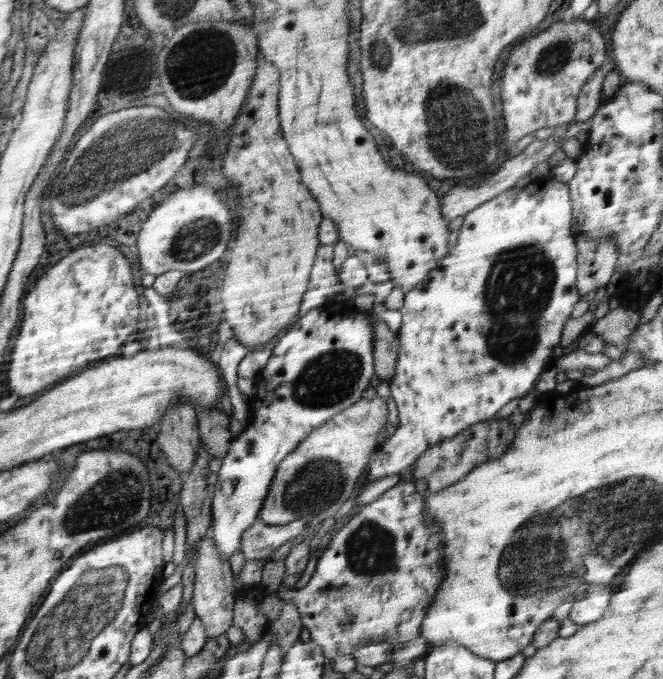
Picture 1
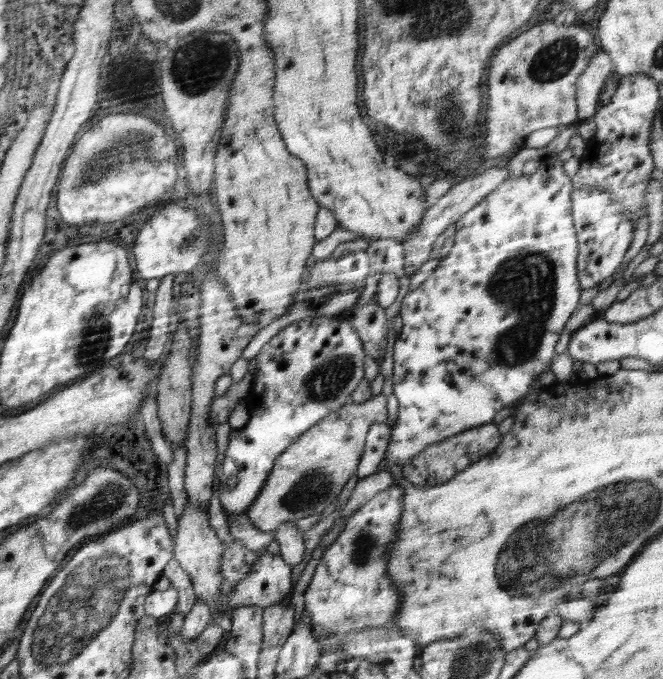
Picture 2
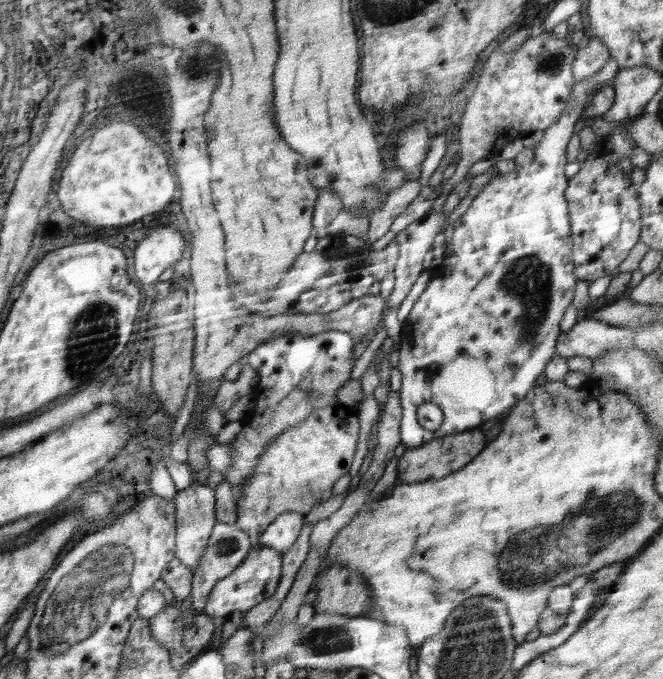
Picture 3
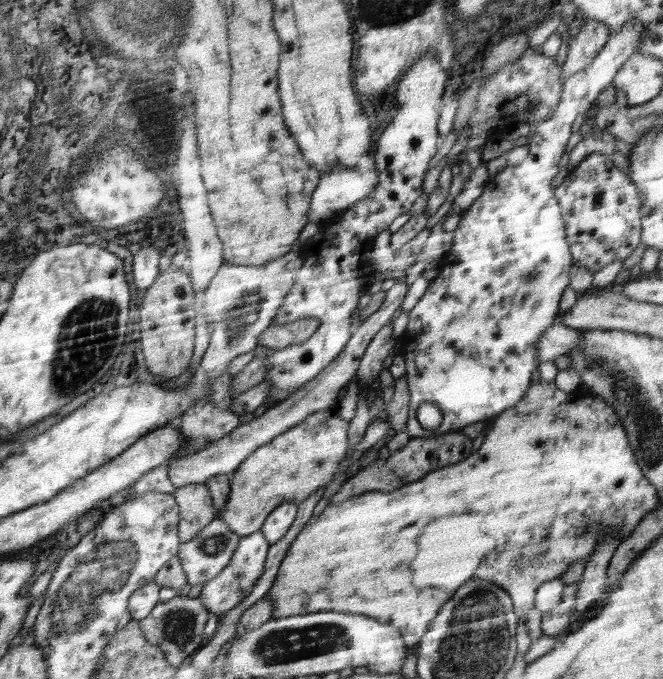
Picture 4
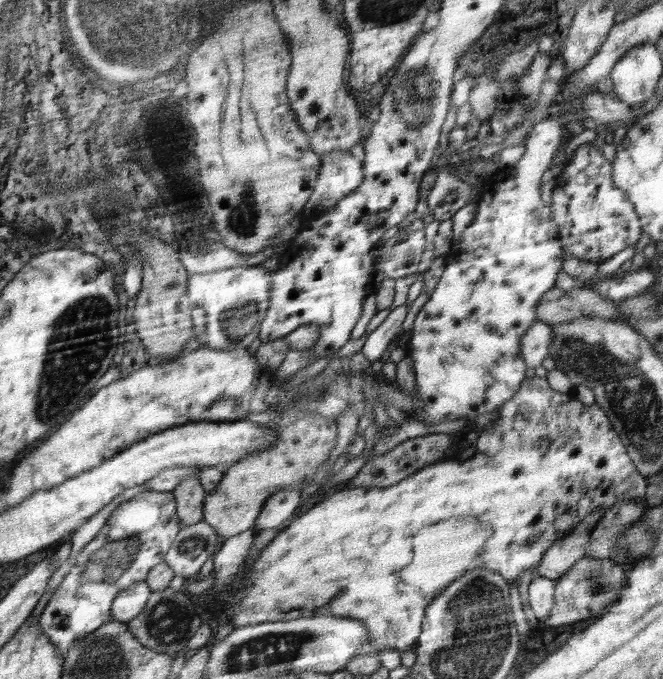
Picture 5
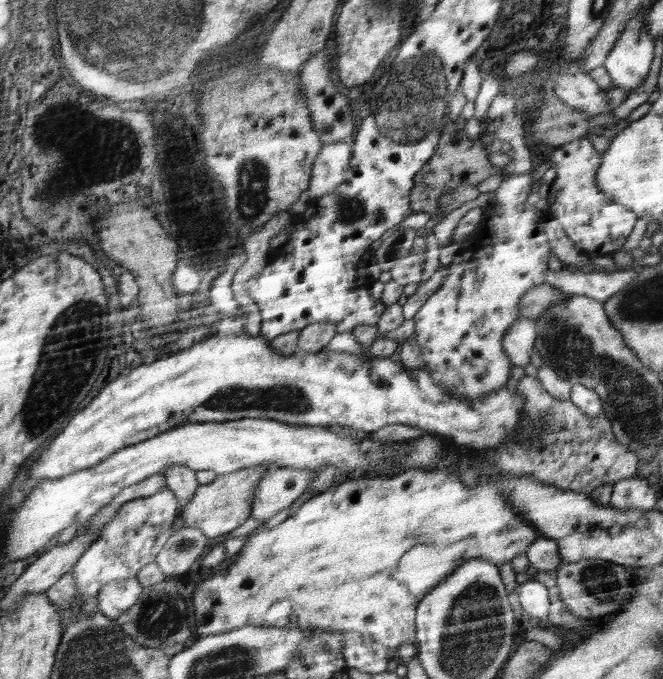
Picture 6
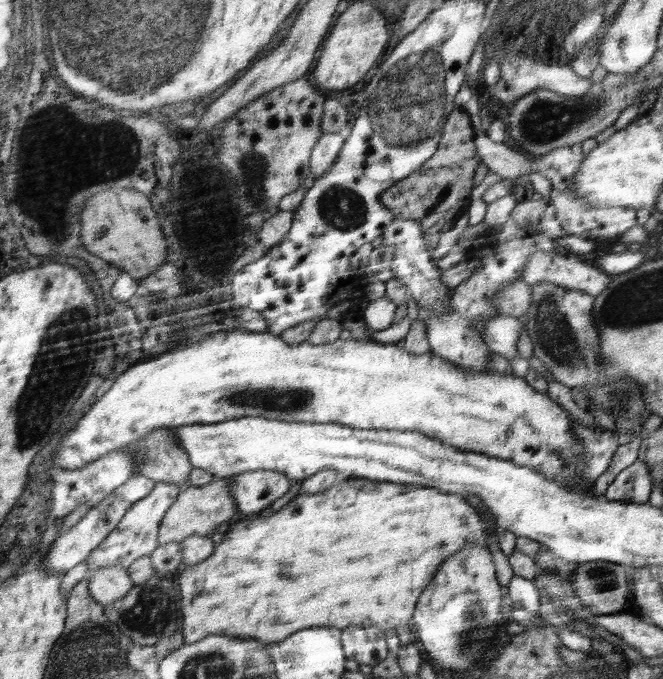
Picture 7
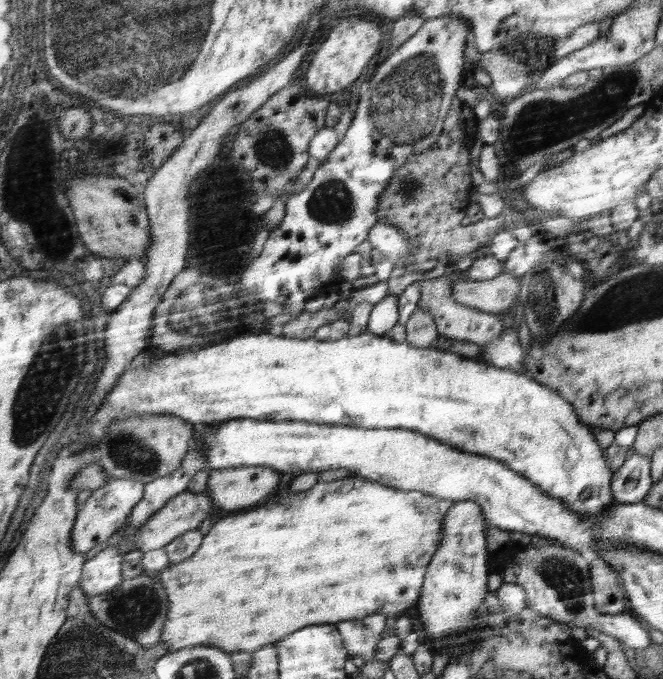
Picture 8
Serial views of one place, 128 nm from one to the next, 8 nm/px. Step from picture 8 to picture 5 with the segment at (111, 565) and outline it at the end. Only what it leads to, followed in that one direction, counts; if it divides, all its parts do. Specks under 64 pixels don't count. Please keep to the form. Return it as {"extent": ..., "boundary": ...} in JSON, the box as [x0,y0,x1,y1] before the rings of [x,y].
{"extent":[110,581,152,623],"boundary":[[[146,581],[136,582],[135,585],[128,586],[126,590],[118,592],[118,596],[114,598],[110,606],[114,620],[127,623],[128,620],[138,616],[144,610],[152,592]]]}

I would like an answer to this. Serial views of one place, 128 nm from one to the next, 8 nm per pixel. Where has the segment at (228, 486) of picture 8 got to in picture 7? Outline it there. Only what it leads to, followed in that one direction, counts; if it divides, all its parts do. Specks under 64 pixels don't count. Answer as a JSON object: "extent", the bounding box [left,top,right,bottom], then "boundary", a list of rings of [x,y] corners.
{"extent":[226,470,298,514],"boundary":[[[256,470],[247,473],[232,474],[226,477],[230,481],[232,495],[242,514],[260,514],[265,509],[274,504],[277,499],[286,495],[291,489],[292,484],[298,480],[288,478],[284,473],[277,470]]]}

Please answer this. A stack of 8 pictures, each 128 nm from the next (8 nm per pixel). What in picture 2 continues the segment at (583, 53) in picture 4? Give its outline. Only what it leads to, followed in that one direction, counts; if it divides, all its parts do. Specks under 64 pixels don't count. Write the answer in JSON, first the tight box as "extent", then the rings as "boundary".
{"extent":[577,49,615,120],"boundary":[[[599,49],[577,79],[577,118],[591,120],[600,107],[599,95],[605,81],[615,76],[609,54]]]}

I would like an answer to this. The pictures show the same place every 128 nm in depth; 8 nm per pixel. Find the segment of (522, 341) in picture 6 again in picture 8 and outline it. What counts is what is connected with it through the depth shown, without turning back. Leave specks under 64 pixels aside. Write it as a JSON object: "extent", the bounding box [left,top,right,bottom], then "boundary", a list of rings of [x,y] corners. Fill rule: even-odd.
{"extent":[367,222,505,346],"boundary":[[[376,222],[367,239],[373,249],[390,258],[394,265],[400,262],[400,266],[408,266],[408,258],[410,258],[408,235],[398,227]],[[428,272],[421,273],[419,277],[419,280],[422,280],[422,285],[420,286],[420,299],[417,308],[422,308],[422,310],[426,310],[434,316],[434,324],[436,324],[439,334],[446,335],[454,340],[474,342],[474,344],[480,346],[498,340],[498,336],[505,330],[499,313],[485,313],[458,303],[452,297],[450,273],[431,278],[427,276]]]}

